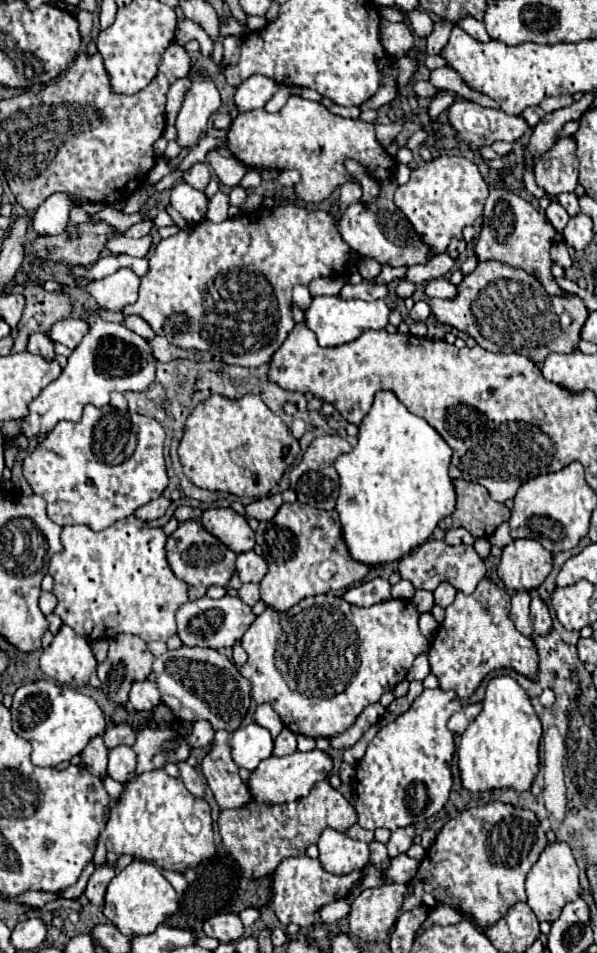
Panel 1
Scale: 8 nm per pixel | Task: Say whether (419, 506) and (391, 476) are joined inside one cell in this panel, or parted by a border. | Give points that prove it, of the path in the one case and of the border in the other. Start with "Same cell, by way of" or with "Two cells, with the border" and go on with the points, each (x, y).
Same cell, by way of (392, 501)

